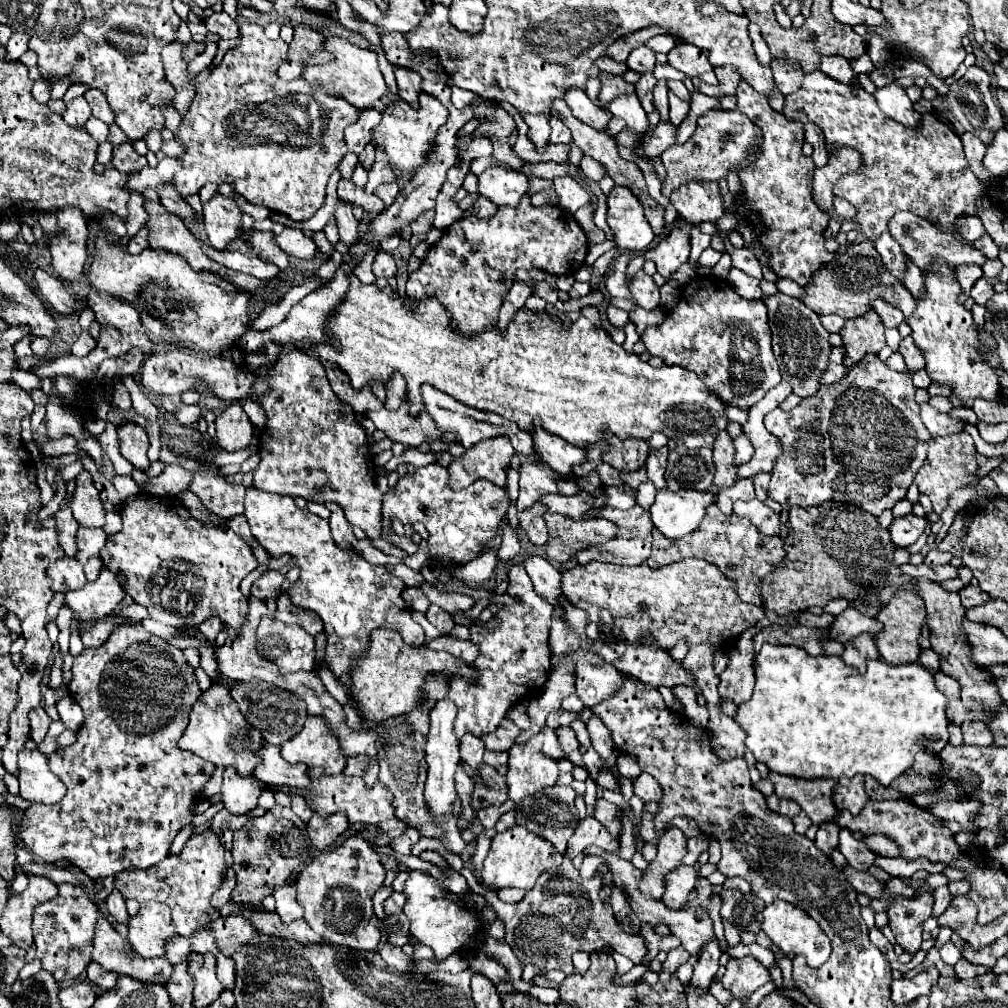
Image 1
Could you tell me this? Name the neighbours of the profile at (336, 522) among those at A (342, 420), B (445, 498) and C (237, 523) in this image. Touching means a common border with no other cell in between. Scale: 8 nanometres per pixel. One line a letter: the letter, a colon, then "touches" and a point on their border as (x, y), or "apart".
A: touches (342, 510)
B: apart
C: apart

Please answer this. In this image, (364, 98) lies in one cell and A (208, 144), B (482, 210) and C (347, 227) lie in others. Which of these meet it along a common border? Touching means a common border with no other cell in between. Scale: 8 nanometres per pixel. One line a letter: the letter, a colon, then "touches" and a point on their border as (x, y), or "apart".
A: touches (329, 94)
B: apart
C: apart

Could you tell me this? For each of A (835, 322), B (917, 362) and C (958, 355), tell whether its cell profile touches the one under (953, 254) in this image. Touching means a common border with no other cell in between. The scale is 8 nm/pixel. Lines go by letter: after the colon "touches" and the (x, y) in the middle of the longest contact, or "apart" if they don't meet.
A: apart
B: apart
C: touches (941, 257)

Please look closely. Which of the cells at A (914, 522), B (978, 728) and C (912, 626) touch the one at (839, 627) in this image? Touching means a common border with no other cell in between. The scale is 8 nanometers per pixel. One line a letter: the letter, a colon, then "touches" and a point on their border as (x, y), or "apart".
A: apart
B: apart
C: touches (881, 626)

